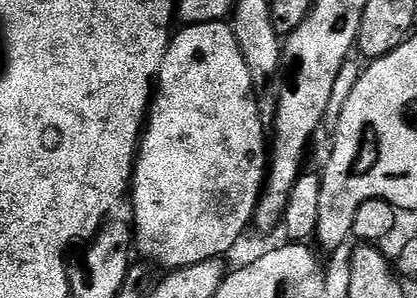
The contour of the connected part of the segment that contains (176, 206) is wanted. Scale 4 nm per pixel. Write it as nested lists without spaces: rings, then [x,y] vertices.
[[[213,20],[207,24],[188,24],[171,35],[170,45],[162,59],[154,95],[150,101],[150,111],[144,125],[144,131],[138,141],[138,155],[134,157],[134,179],[130,182],[129,203],[134,203],[132,215],[132,231],[136,241],[136,252],[151,265],[163,264],[163,269],[173,270],[196,266],[205,260],[216,260],[225,257],[225,252],[241,238],[246,227],[251,227],[254,211],[266,183],[268,171],[268,132],[262,123],[262,115],[258,109],[258,97],[254,95],[252,74],[248,74],[248,62],[244,62],[244,54],[240,54],[240,46],[236,46],[236,34],[229,23]]]

